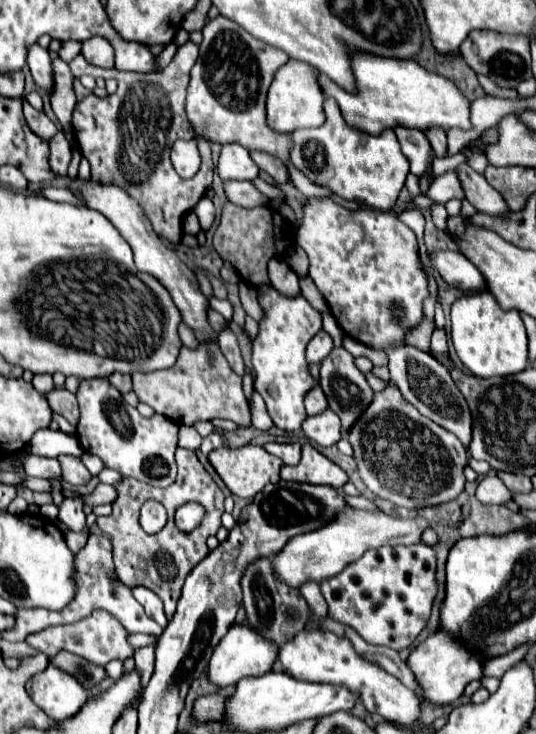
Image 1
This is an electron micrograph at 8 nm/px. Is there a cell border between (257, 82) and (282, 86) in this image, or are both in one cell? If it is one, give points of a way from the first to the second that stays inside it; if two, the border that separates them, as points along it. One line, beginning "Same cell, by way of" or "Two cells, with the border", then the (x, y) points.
Two cells, with the border (290, 58), (287, 64), (283, 65), (283, 68), (280, 68), (275, 73), (273, 82), (269, 87), (265, 109), (267, 124)

